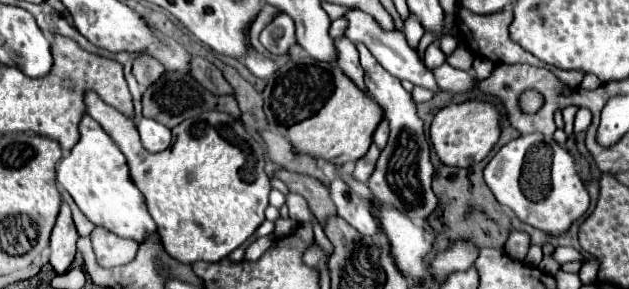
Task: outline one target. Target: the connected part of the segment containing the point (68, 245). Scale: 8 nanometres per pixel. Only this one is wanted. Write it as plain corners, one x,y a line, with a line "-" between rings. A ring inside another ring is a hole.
67,203
61,205
55,229
51,233
51,267
55,269
55,273
65,273
69,269
69,265
73,263
75,257
75,243
79,239
79,233
73,225
71,219
71,209
67,207

